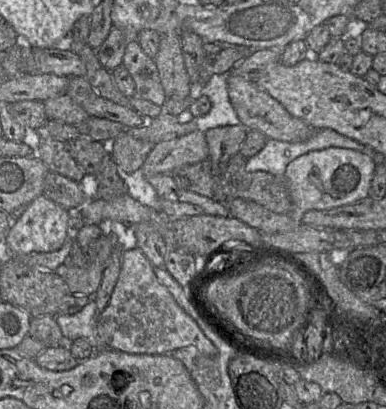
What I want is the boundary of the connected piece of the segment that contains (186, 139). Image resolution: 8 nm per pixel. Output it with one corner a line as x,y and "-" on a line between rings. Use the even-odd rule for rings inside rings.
196,130
156,143
148,153
141,170
147,178
156,174
171,174
177,168
202,162
208,157
209,148
205,134

